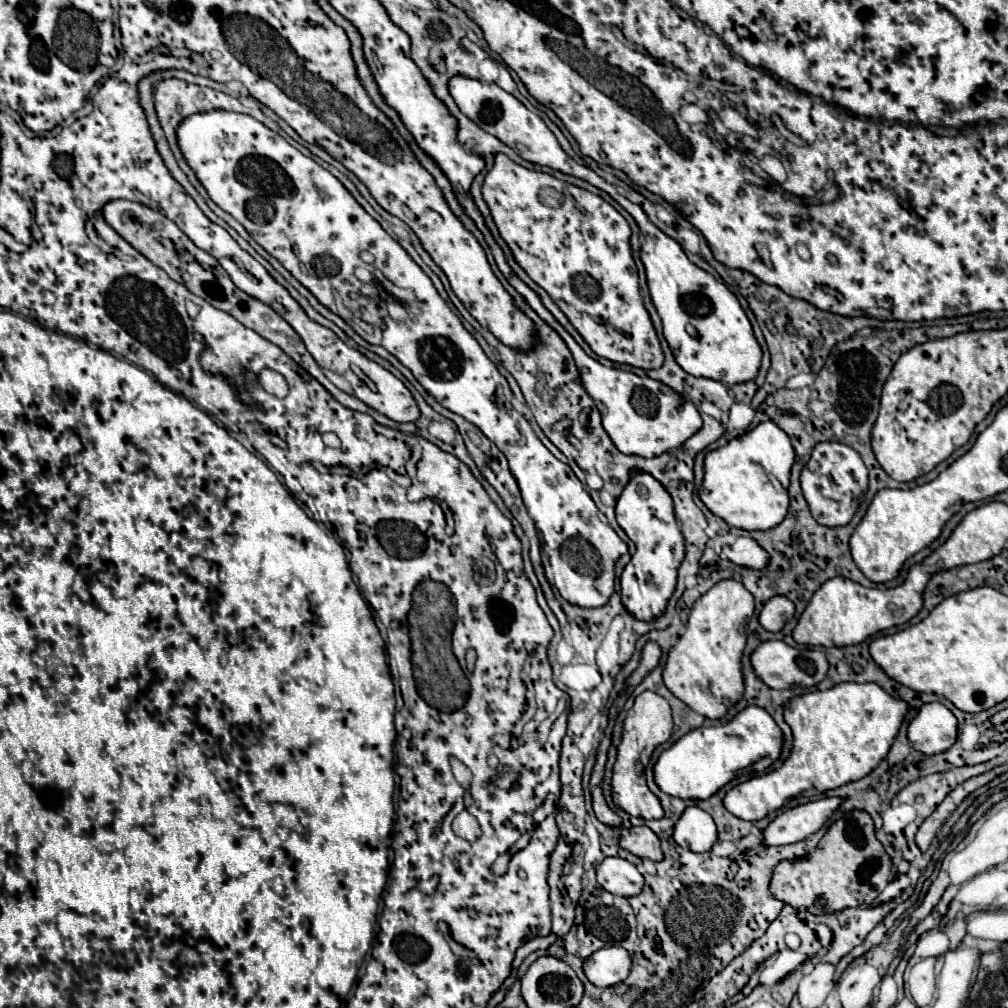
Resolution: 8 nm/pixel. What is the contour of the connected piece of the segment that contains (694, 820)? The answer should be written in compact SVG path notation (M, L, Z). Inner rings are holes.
M688 806L674 826L674 840L692 852L708 852L716 842L716 824L698 806Z

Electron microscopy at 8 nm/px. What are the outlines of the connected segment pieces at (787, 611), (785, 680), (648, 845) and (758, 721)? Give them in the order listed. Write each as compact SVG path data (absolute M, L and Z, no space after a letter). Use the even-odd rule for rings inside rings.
M776 596L764 604L758 620L768 632L778 632L782 630L784 622L792 618L792 614L794 614L792 600L788 600L786 596Z
M766 640L762 642L750 656L752 668L756 674L760 674L760 680L768 684L770 688L792 688L792 686L804 686L812 688L820 684L828 672L828 660L826 652L820 648L792 648L784 640Z
M634 826L620 838L620 848L632 852L640 858L650 860L662 860L660 840L648 826Z
M746 706L730 722L712 728L696 728L664 750L654 766L658 788L682 800L706 800L724 784L750 766L754 772L766 770L782 750L782 730L760 706Z

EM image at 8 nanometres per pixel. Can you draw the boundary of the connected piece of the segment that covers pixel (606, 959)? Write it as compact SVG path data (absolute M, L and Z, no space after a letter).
M618 946L596 950L596 954L592 954L588 962L584 962L586 978L598 988L608 988L626 980L628 972L630 972L630 954Z

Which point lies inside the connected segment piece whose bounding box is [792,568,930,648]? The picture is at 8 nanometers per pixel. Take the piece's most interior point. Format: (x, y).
(843, 612)

